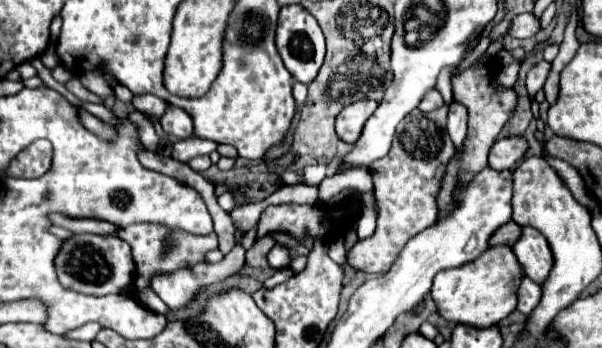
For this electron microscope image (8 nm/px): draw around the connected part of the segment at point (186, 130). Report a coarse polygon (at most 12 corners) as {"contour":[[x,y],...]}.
{"contour":[[172,107],[160,123],[164,131],[180,131],[183,139],[192,135],[192,117]]}

